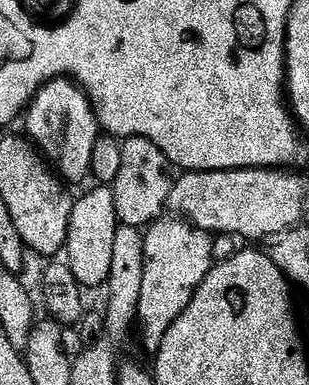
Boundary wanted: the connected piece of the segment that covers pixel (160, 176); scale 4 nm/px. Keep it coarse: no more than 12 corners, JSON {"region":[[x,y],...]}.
{"region":[[124,139],[116,217],[144,229],[165,210],[170,167],[150,141]]}

